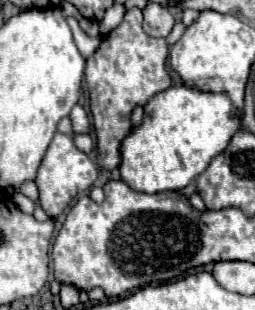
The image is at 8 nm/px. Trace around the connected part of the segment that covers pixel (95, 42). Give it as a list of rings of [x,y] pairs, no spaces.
[[[68,17],[68,25],[72,27],[72,33],[74,33],[74,39],[76,39],[76,45],[78,45],[80,53],[84,55],[84,59],[88,59],[88,57],[96,51],[96,47],[100,45],[98,35],[96,35],[96,37],[86,35],[86,33],[80,29],[80,25],[78,25],[78,21],[76,21],[74,17]]]

